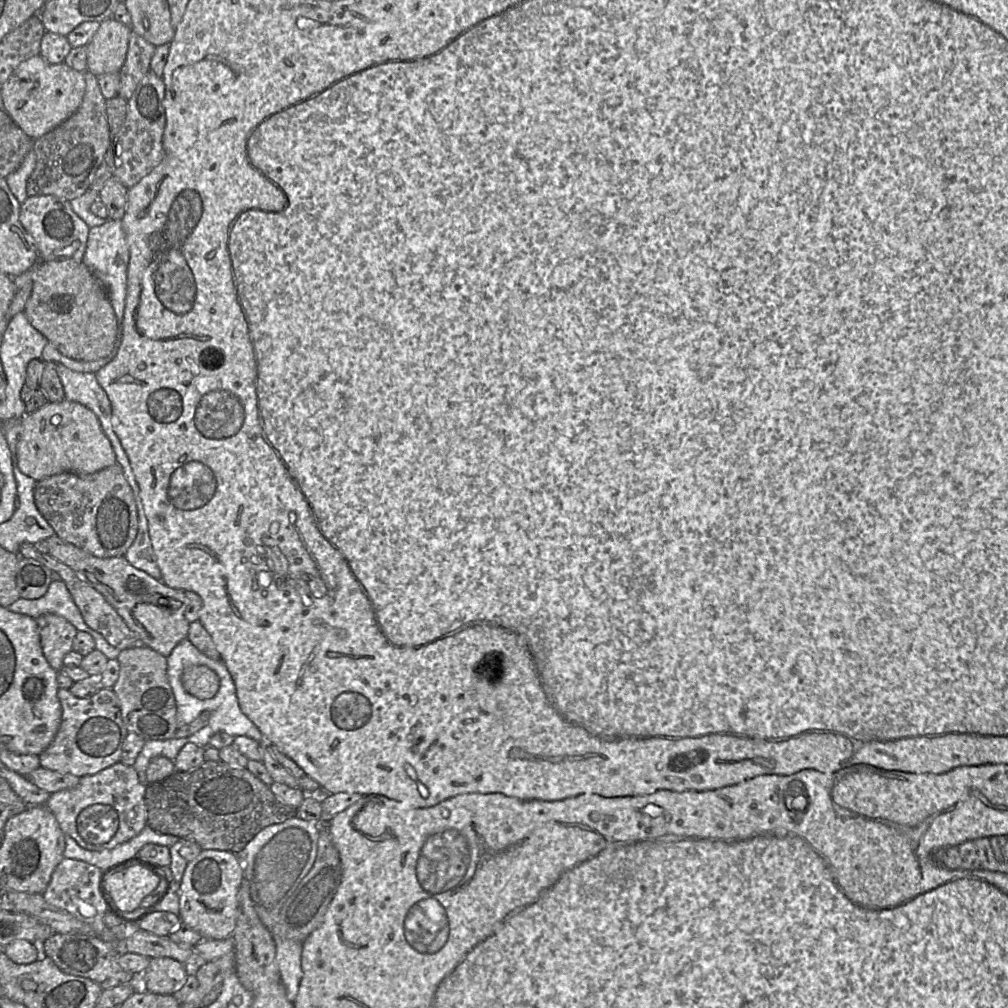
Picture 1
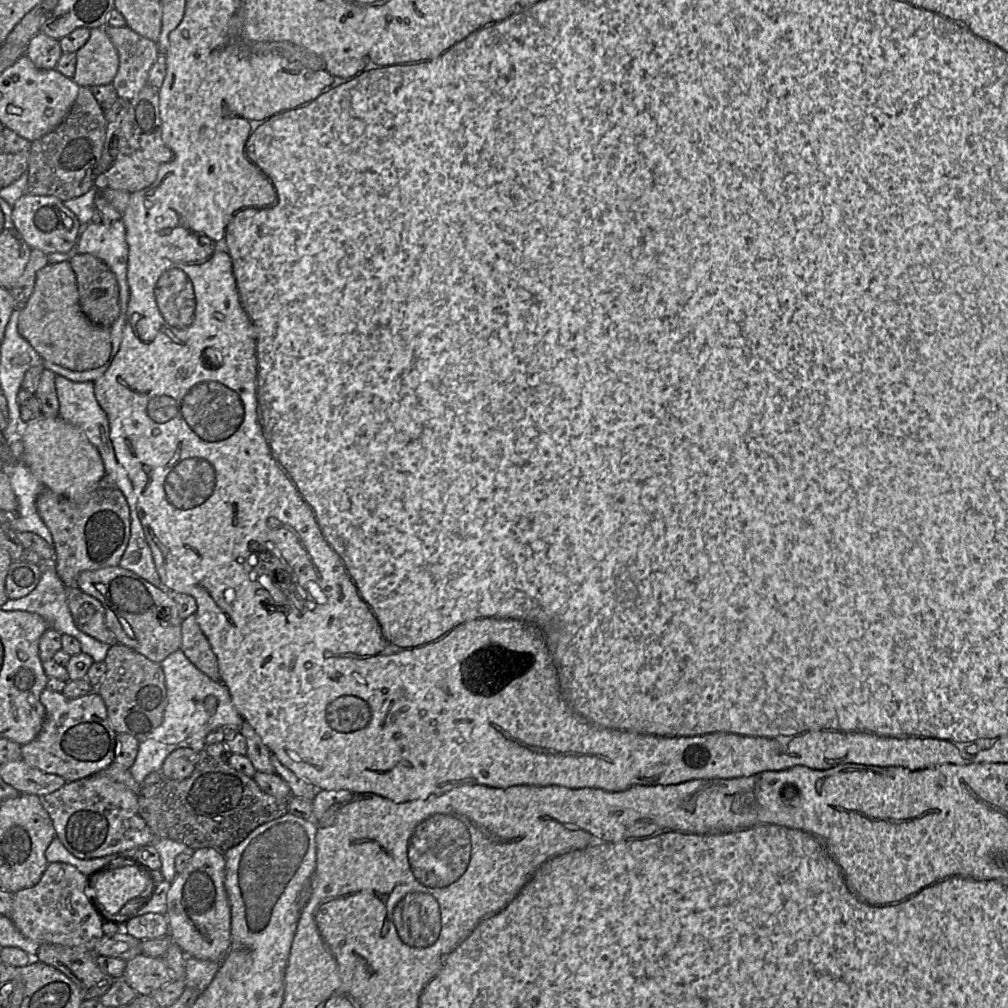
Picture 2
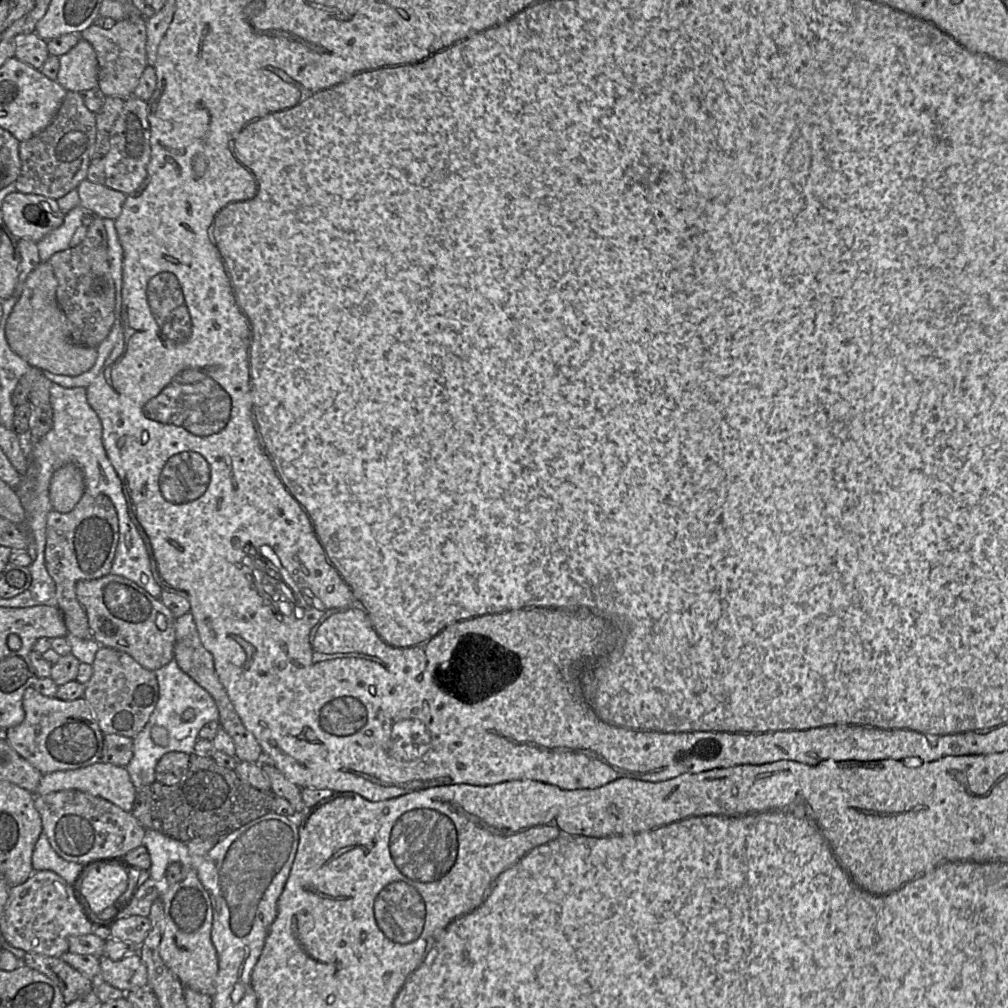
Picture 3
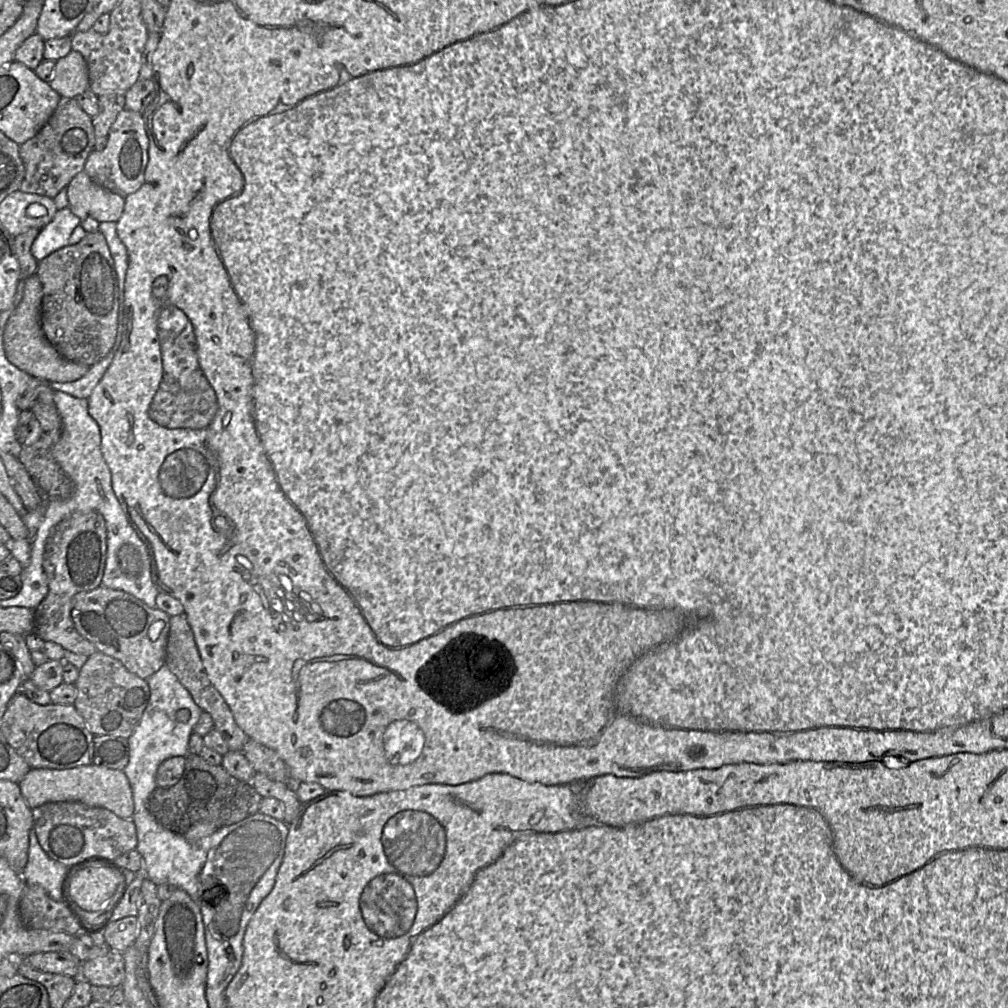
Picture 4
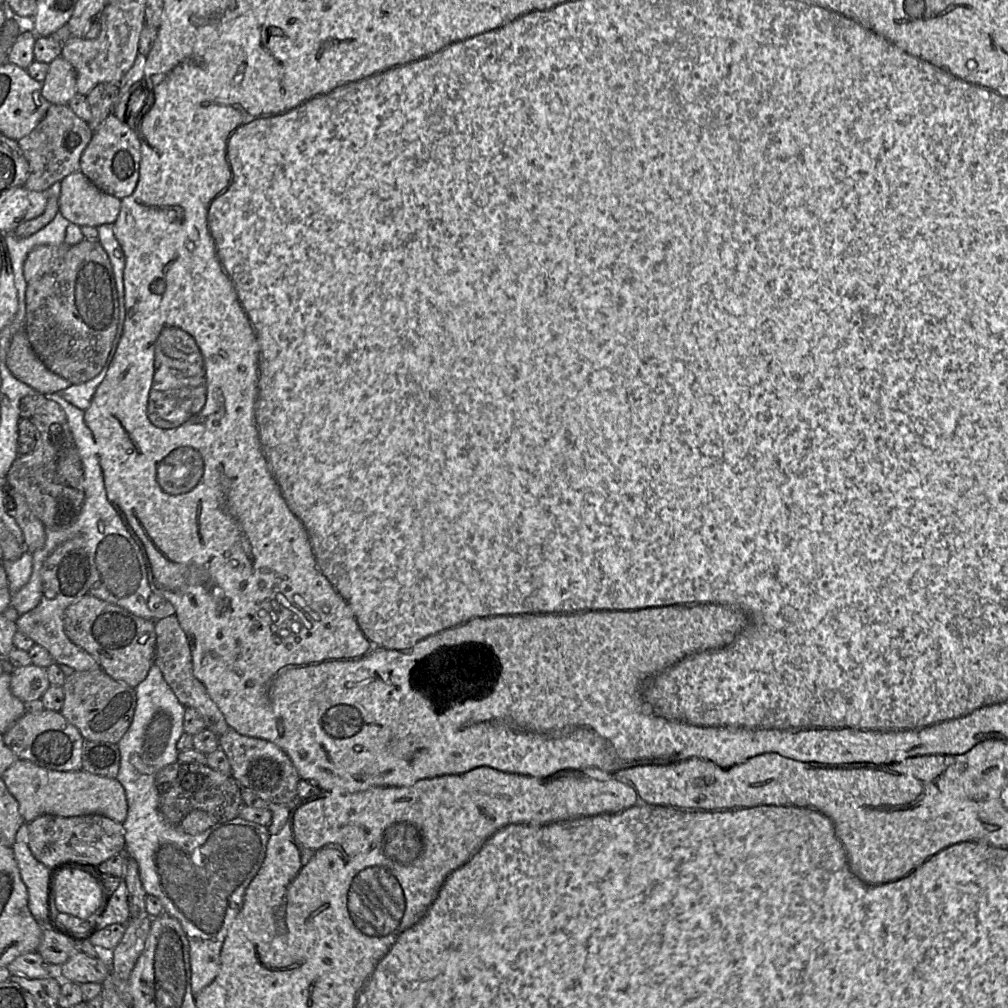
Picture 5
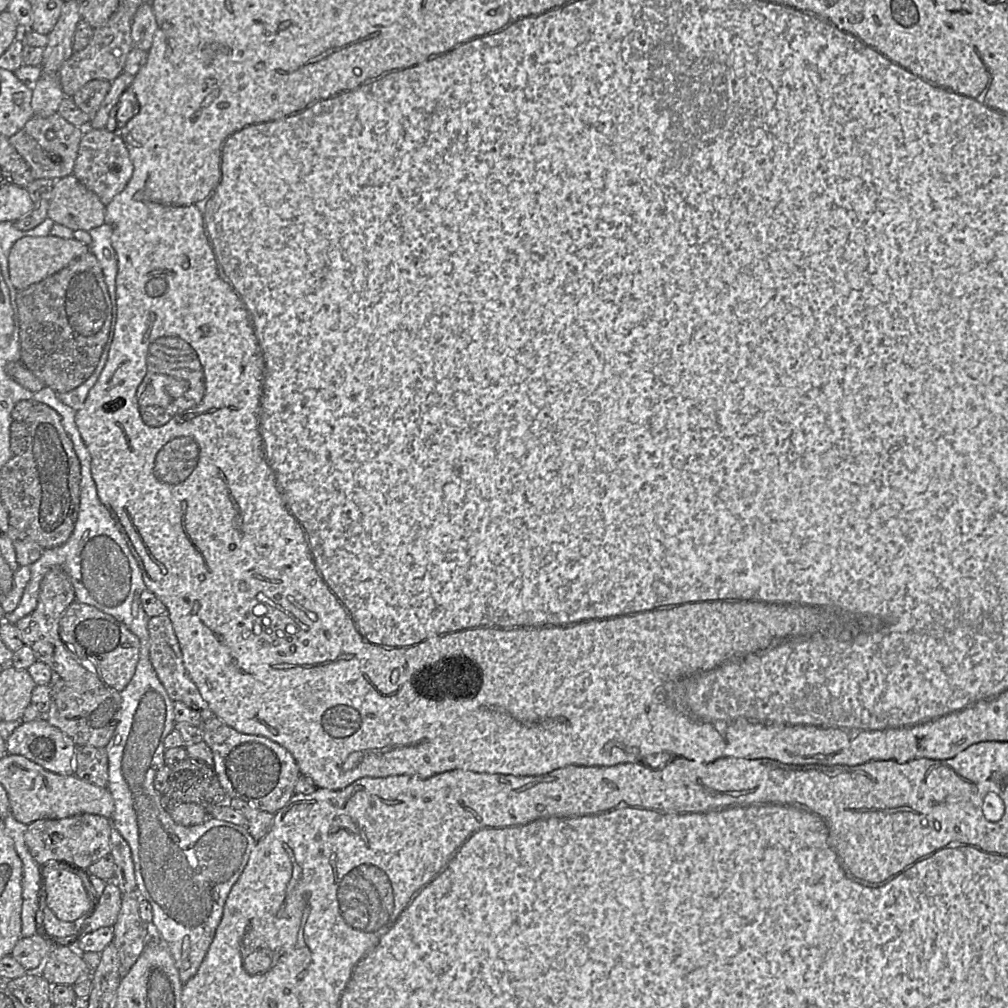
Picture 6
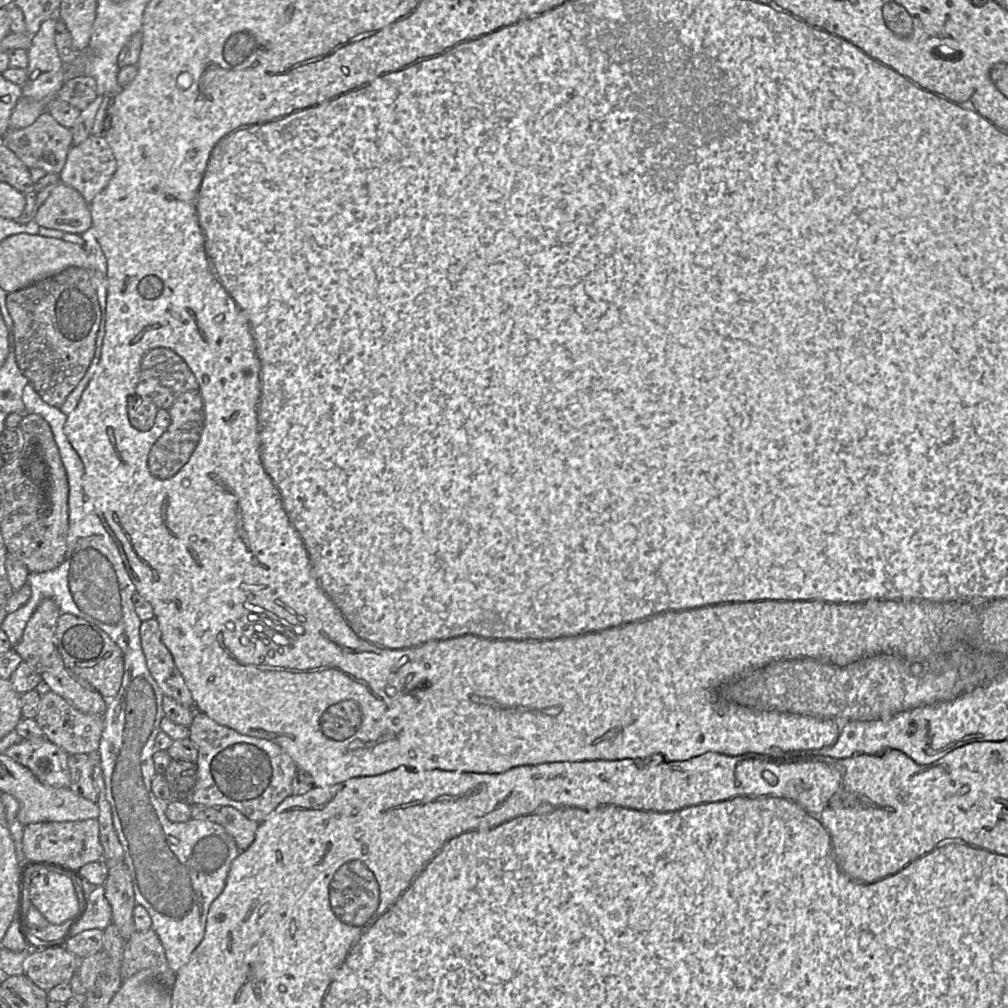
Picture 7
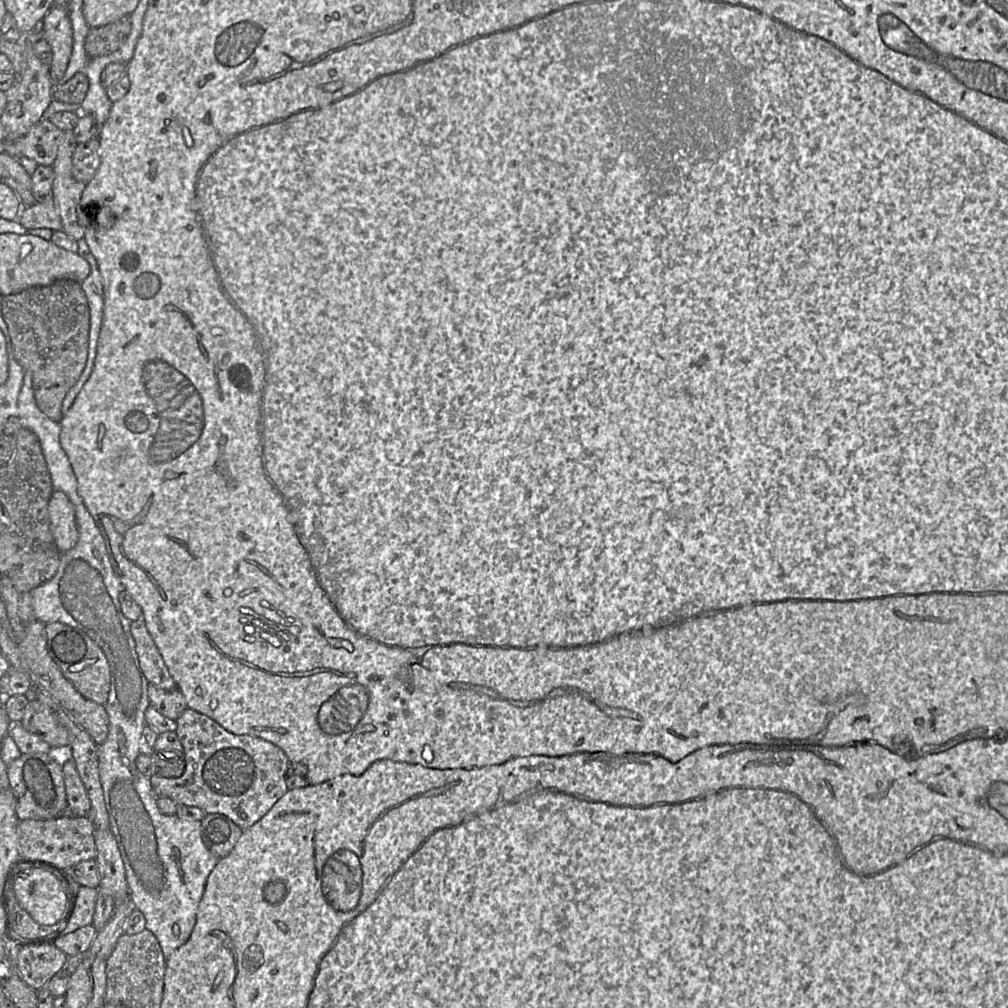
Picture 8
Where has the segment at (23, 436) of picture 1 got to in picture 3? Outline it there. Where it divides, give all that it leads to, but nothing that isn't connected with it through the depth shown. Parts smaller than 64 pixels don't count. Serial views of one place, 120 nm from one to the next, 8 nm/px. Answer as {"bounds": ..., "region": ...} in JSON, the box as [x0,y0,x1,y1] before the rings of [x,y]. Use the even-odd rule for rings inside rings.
{"bounds":[49,464,84,513],"region":[[[67,464],[54,472],[50,481],[49,497],[55,511],[69,513],[84,493],[84,475],[79,467]]]}

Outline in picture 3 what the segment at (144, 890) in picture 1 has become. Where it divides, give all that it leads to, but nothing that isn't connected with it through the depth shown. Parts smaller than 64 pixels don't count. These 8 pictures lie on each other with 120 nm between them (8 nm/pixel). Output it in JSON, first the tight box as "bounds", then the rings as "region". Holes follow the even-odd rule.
{"bounds":[73,862,138,914],"region":[[[92,862],[84,865],[80,876],[73,884],[82,908],[102,914],[120,908],[127,902],[138,886],[138,872],[117,865]]]}

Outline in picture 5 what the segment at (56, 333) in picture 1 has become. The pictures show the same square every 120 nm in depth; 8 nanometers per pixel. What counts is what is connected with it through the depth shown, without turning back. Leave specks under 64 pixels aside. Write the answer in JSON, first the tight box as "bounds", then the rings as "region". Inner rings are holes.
{"bounds":[6,329,72,395],"region":[[[24,329],[12,337],[6,366],[17,380],[43,395],[56,393],[72,385],[43,364],[33,351]]]}

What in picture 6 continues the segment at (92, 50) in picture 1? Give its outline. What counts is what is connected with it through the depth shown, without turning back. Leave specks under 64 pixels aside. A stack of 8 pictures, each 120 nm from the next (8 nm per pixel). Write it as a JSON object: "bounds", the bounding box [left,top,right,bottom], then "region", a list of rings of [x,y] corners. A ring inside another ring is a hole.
{"bounds":[31,74,65,117],"region":[[[42,74],[31,88],[33,116],[47,117],[58,111],[59,104],[65,97],[59,83],[58,74]]]}

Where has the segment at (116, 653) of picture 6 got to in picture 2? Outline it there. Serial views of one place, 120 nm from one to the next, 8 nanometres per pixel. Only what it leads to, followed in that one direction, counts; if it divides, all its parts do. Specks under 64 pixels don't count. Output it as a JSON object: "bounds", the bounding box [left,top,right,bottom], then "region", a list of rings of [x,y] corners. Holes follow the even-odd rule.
{"bounds":[77,565,183,663],"region":[[[118,565],[81,572],[77,587],[100,601],[105,610],[106,625],[114,633],[118,643],[156,663],[161,663],[180,649],[183,620],[179,617],[177,604],[165,588],[156,587]]]}

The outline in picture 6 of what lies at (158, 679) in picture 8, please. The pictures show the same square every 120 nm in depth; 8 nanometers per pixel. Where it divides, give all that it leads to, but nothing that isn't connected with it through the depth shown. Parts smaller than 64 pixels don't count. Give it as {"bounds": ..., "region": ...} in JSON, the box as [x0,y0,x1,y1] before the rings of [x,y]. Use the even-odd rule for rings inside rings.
{"bounds":[147,615,215,722],"region":[[[159,615],[151,617],[147,627],[149,632],[149,658],[169,697],[173,701],[182,702],[185,706],[197,711],[204,722],[215,717],[185,669],[179,641],[169,616]]]}

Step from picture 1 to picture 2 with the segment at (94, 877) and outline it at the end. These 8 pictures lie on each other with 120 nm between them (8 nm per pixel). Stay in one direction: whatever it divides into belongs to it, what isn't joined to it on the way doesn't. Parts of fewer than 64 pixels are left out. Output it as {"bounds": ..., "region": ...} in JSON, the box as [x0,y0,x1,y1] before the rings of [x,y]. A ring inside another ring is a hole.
{"bounds":[8,863,104,950],"region":[[[50,863],[35,886],[13,893],[13,906],[8,918],[24,937],[40,945],[58,944],[93,950],[104,932],[101,912],[87,891],[89,889],[93,896],[88,881],[88,876],[70,864]]]}

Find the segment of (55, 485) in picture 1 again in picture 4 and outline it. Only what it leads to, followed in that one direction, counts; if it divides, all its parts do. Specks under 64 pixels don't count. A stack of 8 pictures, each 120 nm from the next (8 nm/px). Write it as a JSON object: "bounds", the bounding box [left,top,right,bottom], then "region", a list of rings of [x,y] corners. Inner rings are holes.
{"bounds":[33,512,107,657],"region":[[[75,512],[54,527],[47,540],[43,559],[49,590],[44,600],[33,610],[33,633],[44,642],[54,642],[65,651],[75,654],[90,657],[97,651],[75,629],[71,618],[71,601],[77,593],[91,591],[101,585],[106,556],[107,529],[100,513]]]}

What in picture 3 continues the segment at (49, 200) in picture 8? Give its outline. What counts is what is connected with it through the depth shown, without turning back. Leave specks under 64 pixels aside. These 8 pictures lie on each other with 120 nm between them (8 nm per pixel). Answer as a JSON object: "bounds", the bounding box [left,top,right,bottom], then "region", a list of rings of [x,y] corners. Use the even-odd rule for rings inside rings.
{"bounds":[76,179,129,220],"region":[[[84,179],[76,190],[80,200],[79,206],[85,212],[112,220],[118,218],[126,196],[129,195],[102,184],[93,183],[88,179]]]}

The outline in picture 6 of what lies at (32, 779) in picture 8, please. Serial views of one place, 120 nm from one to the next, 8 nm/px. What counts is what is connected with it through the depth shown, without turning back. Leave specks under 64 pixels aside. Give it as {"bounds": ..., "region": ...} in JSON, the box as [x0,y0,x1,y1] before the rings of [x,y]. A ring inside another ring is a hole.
{"bounds":[6,716,76,776],"region":[[[44,716],[23,722],[6,739],[8,754],[26,757],[44,769],[63,776],[74,775],[74,756],[76,744],[59,728],[51,725]]]}

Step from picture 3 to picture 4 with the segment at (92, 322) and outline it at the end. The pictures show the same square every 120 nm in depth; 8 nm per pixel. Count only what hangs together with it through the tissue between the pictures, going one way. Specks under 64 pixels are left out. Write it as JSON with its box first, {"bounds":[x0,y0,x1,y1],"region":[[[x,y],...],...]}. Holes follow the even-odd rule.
{"bounds":[35,230,119,366],"region":[[[98,230],[38,262],[35,274],[43,290],[41,328],[66,360],[93,366],[113,347],[119,308],[118,277],[109,247]]]}

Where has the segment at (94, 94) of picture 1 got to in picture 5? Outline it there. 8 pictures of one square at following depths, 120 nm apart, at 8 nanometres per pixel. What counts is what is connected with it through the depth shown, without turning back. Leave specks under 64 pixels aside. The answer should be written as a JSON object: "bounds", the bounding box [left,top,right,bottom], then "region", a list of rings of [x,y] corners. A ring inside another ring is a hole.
{"bounds":[17,104,92,192],"region":[[[51,104],[38,125],[17,141],[29,165],[29,176],[24,186],[32,191],[46,192],[54,183],[79,171],[81,155],[92,135],[88,123],[79,118],[69,105]]]}

